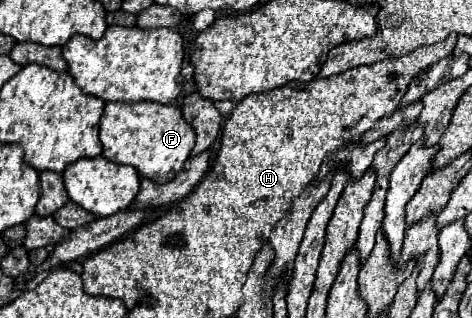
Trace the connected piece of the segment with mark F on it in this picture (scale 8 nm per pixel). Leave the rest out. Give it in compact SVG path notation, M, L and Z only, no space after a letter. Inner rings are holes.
M107 102L99 122L99 138L103 144L103 156L107 160L117 164L131 164L139 170L141 176L157 182L171 180L173 176L177 176L195 146L195 130L191 124L185 122L181 110L171 104L159 102Z

